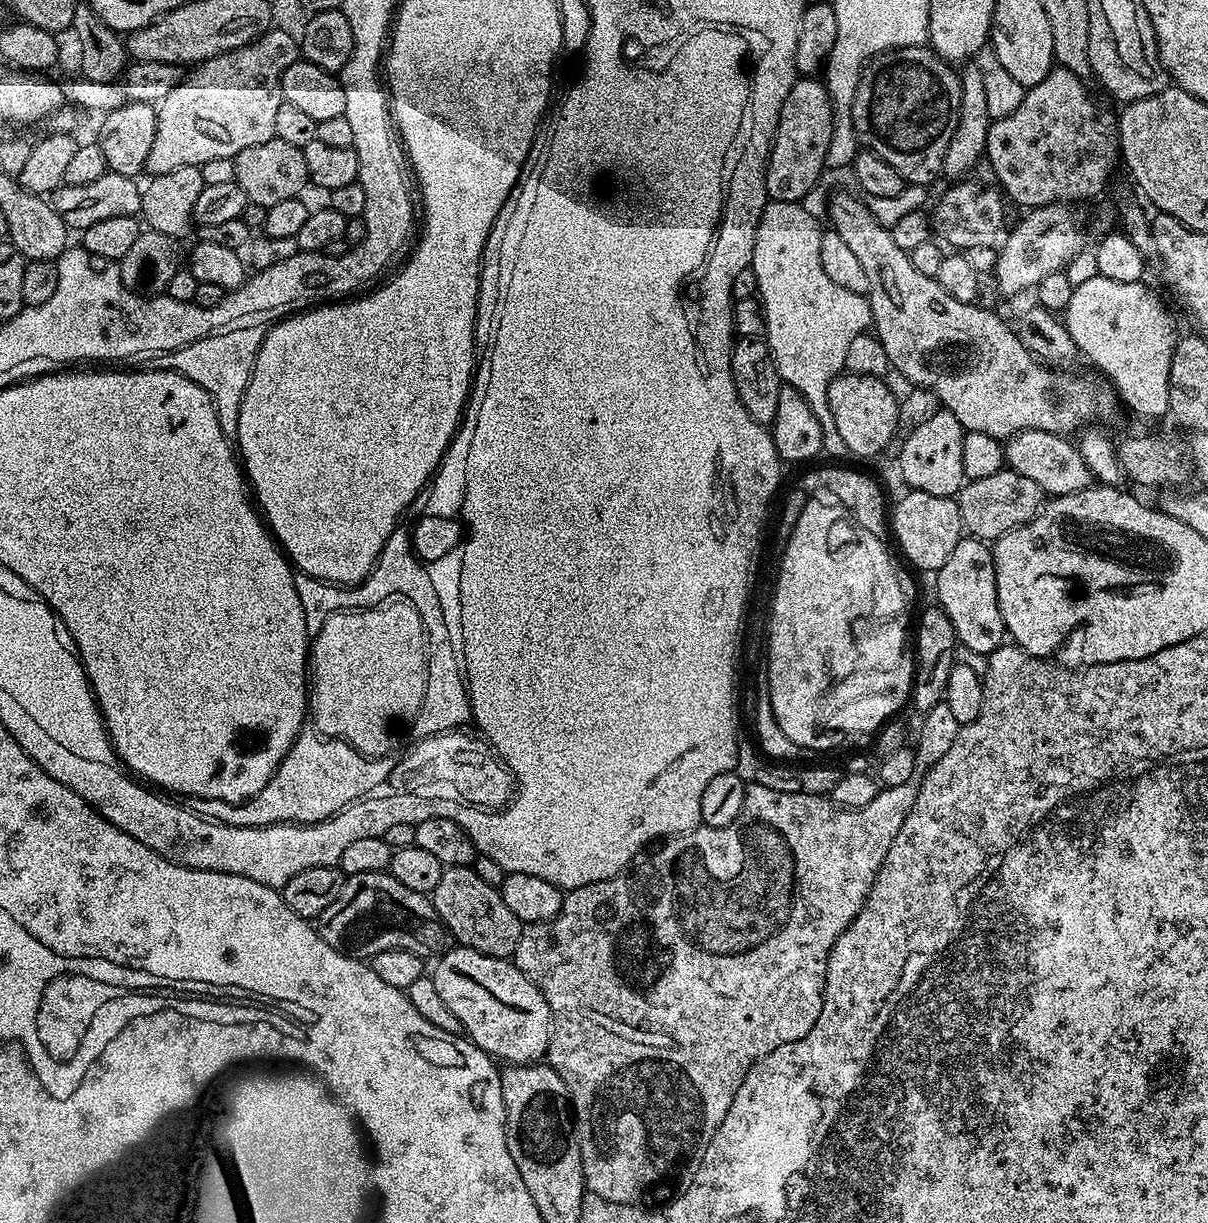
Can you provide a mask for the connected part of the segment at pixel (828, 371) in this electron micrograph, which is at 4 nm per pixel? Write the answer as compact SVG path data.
M769 200L764 205L764 213L756 227L750 267L754 270L758 299L764 308L764 336L781 381L787 387L798 390L798 394L802 394L802 398L810 402L810 410L814 410L824 431L823 451L832 456L847 457L848 447L846 442L842 442L842 434L838 434L838 426L834 426L834 414L830 414L828 391L834 377L845 371L846 350L850 350L850 342L854 342L854 338L865 335L872 328L872 311L867 295L859 296L854 294L854 290L846 290L836 285L827 277L826 270L822 270L822 227L820 228L819 222L804 206L800 202L777 200Z

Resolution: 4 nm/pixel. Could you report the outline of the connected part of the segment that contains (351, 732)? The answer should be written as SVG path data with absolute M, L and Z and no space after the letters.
M403 598L393 599L391 602L377 604L375 608L363 608L360 610L360 616L336 616L336 620L328 620L328 628L317 627L314 632L314 639L310 644L310 724L317 732L321 732L326 738L334 740L344 740L353 750L362 756L369 758L373 756L386 756L393 751L392 747L397 747L396 728L400 728L400 720L408 720L408 716L412 716L412 712L416 712L416 704L420 704L420 692L424 692L424 652L420 652L420 620L416 620L418 613L414 610L415 606L408 603Z

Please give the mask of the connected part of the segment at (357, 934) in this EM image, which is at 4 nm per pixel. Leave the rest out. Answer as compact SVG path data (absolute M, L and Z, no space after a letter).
M389 871L347 877L342 886L342 894L338 894L334 903L322 910L318 918L318 931L322 939L343 956L355 956L363 961L382 950L410 950L425 958L439 958L454 947L450 930L442 922L438 910L434 910L431 899L402 886L402 882L398 882L398 878L394 878Z

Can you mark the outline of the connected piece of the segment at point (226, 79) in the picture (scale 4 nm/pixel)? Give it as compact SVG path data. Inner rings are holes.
M273 26L254 42L238 50L230 50L195 65L193 76L185 75L166 98L155 105L158 130L154 134L154 147L146 158L146 169L152 176L170 174L181 166L194 166L210 162L214 158L235 158L246 146L259 146L262 142L276 139L274 121L278 106L284 103L282 74L296 60L301 59L297 37L284 28Z

